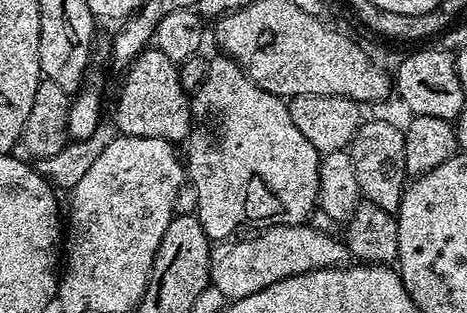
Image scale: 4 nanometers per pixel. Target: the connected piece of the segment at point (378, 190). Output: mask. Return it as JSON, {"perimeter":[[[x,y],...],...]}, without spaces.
{"perimeter":[[[381,119],[362,122],[353,134],[353,140],[347,148],[351,161],[355,165],[355,173],[359,181],[359,189],[368,203],[374,203],[379,209],[397,212],[401,204],[401,195],[407,186],[405,169],[405,133],[393,123],[384,123]]]}

